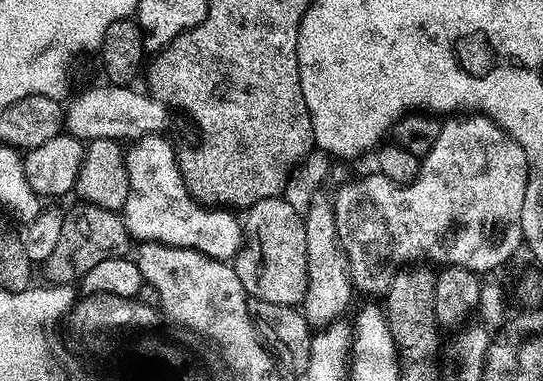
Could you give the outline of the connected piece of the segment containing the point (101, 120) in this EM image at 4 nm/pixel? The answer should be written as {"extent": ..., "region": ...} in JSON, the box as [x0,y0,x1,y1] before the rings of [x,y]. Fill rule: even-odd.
{"extent":[64,85,165,142],"region":[[[133,85],[113,86],[108,88],[92,88],[75,93],[69,99],[64,110],[64,130],[74,138],[91,142],[97,138],[112,138],[115,140],[133,140],[143,134],[156,134],[165,131],[165,102],[159,102],[149,93],[137,94]],[[74,98],[74,99],[73,99]]]}

